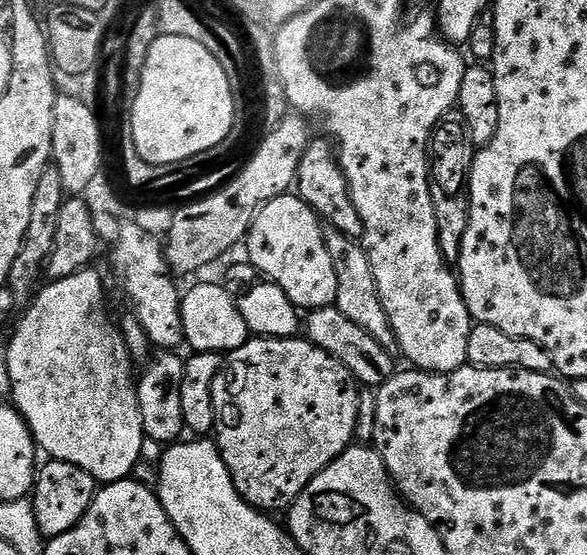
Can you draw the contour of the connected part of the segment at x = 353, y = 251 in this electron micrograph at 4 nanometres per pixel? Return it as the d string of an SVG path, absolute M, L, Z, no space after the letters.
M325 227L325 244L327 253L331 253L331 265L335 265L337 278L337 302L335 306L341 310L343 317L355 321L364 331L369 333L382 347L394 346L393 330L389 328L387 313L383 313L383 305L379 301L379 293L375 289L375 277L371 273L371 261L367 261L365 248L358 245L350 236L334 227Z

